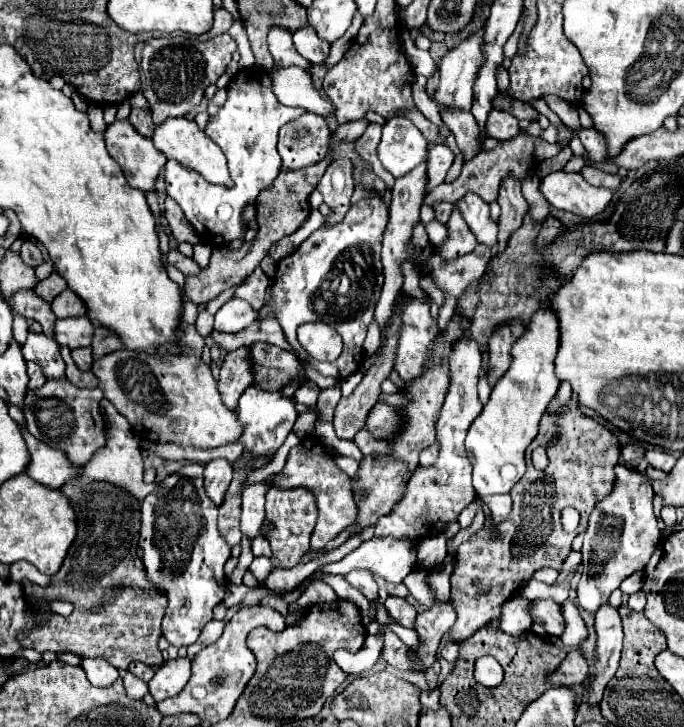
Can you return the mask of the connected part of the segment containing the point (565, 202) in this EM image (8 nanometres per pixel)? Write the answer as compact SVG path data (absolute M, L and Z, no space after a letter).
M552 171L542 179L540 193L552 207L570 211L582 219L592 219L592 215L598 215L598 211L608 207L608 195L615 192L586 183L580 173Z

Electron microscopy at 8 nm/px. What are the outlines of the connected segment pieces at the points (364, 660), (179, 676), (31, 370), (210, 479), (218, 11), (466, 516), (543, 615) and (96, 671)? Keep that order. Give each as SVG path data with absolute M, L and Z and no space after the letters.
M384 633L368 635L360 653L352 655L350 651L340 649L340 651L336 651L334 661L350 675L364 675L376 665L378 657L380 657L380 651L382 651L382 643L384 643Z
M176 657L176 659L168 659L166 663L162 663L148 683L154 701L158 703L158 701L178 695L178 691L184 689L184 685L188 683L190 675L192 671L190 671L188 657Z
M26 363L28 365L28 377L30 377L30 383L28 383L28 389L40 389L44 385L44 373L40 371L40 367L36 367L36 363Z
M216 459L216 461L206 463L206 469L204 469L204 487L208 491L208 497L216 505L222 503L224 493L226 493L230 481L232 481L232 465L230 465L230 461Z
M214 7L214 25L208 31L208 37L212 39L212 37L216 37L220 33L226 33L232 27L232 23L234 23L232 13L228 13L224 7Z
M476 499L476 501L472 501L472 503L460 513L457 522L461 529L467 528L471 525L472 519L474 519L474 515L480 511L480 507L482 507L482 499Z
M536 599L530 601L530 615L532 623L538 623L546 629L548 635L560 635L564 631L564 619L560 615L560 605L552 599Z
M84 657L82 667L88 673L90 683L94 683L96 687L100 687L100 685L108 687L110 683L114 683L120 677L120 671L114 665L110 665L104 657Z

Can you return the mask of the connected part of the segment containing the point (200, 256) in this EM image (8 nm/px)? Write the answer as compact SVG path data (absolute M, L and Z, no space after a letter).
M198 243L193 247L193 258L195 261L198 261L202 267L207 267L212 255L211 251L213 251L212 245Z

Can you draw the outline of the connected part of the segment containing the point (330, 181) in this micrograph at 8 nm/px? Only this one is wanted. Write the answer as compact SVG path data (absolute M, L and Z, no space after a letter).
M348 157L336 159L328 165L324 177L318 183L318 191L324 197L324 203L334 209L334 213L328 217L326 225L338 223L346 211L350 209L350 197L354 193L354 177L352 177L352 161Z

